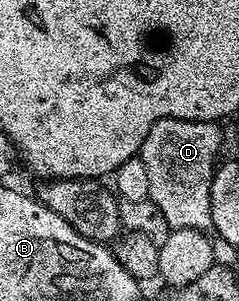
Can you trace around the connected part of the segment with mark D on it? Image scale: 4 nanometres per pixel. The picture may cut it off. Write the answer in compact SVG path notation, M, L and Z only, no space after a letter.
M161 119L148 131L139 153L148 175L148 199L163 212L170 229L212 229L210 186L220 155L221 131L216 121L185 119Z

